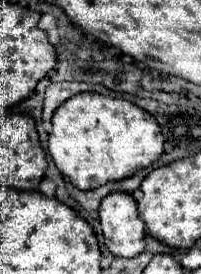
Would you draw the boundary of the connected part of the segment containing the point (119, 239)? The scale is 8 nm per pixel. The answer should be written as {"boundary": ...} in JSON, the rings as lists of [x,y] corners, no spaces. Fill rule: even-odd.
{"boundary":[[[126,192],[108,194],[100,208],[100,224],[106,248],[120,258],[138,256],[146,248],[146,228],[138,216],[136,200]]]}

